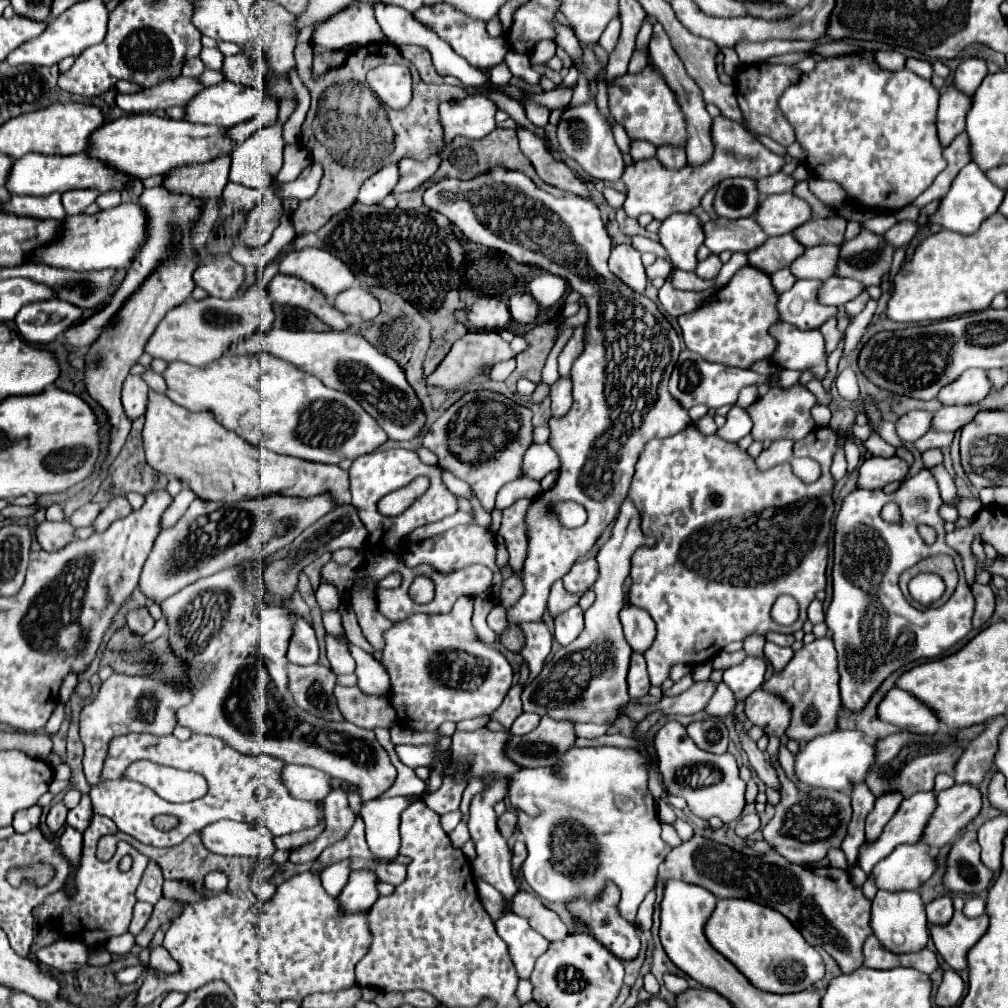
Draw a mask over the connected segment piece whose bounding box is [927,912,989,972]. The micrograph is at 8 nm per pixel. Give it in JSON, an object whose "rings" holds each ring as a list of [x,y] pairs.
{"rings":[[[955,912],[949,924],[937,926],[929,922],[927,928],[931,930],[931,938],[943,960],[953,970],[961,972],[967,968],[967,952],[989,928],[989,916],[983,914],[977,918],[965,918],[963,912]]]}

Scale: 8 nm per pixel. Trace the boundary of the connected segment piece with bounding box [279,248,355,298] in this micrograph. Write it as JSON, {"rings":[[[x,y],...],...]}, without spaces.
{"rings":[[[303,248],[291,252],[279,266],[279,272],[287,276],[297,276],[315,288],[319,288],[327,298],[337,296],[355,282],[349,266],[331,252],[319,248]]]}

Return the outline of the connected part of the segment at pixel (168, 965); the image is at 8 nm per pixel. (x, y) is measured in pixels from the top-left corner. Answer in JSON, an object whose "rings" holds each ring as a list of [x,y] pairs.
{"rings":[[[157,946],[151,950],[151,960],[149,960],[149,966],[157,968],[157,970],[163,970],[167,974],[173,974],[173,972],[179,972],[179,964],[169,956],[169,952],[163,948],[163,946]]]}

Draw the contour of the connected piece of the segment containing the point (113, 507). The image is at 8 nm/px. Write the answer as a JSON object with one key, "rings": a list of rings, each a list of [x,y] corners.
{"rings":[[[113,498],[103,510],[101,514],[93,520],[93,530],[95,532],[103,532],[105,528],[109,528],[111,522],[115,522],[117,518],[125,518],[131,512],[131,506],[127,502],[127,498]]]}

